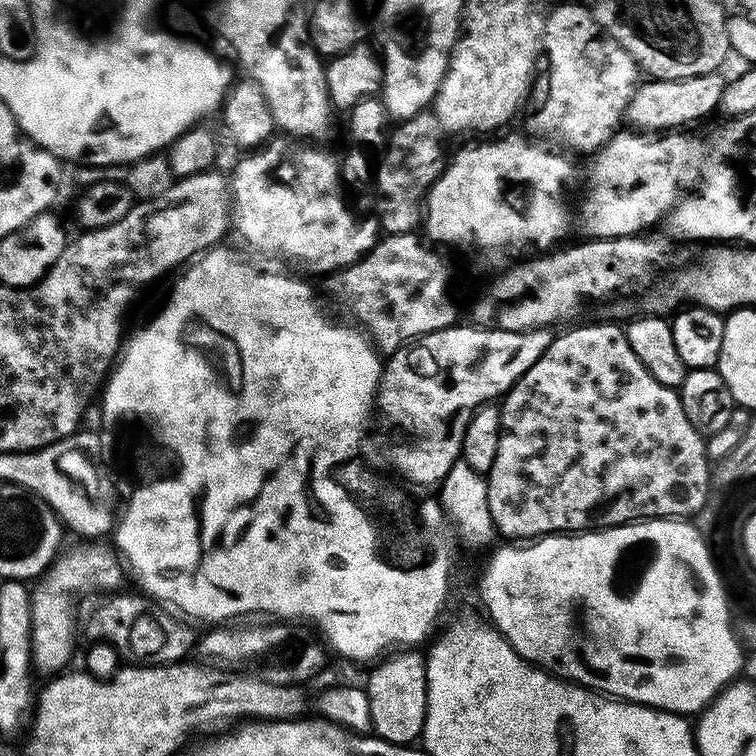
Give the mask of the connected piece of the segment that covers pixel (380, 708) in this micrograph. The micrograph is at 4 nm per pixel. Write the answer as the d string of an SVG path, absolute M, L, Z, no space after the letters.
M392 654L389 660L387 658L381 659L379 663L375 665L376 669L368 676L368 684L366 683L366 691L368 693L368 701L370 702L370 714L372 715L372 726L371 731L373 733L377 732L385 741L383 742L388 746L408 746L413 742L419 741L421 739L422 733L424 731L424 719L426 718L426 706L428 705L428 679L424 673L424 664L421 661L416 661L412 656L396 656L400 654Z

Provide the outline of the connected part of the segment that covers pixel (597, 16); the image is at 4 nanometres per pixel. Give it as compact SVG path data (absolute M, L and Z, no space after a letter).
M564 4L549 15L542 47L547 64L544 69L541 67L537 71L524 110L526 122L537 132L537 137L552 135L554 139L561 140L580 152L592 154L604 147L617 132L620 126L618 124L620 120L623 121L629 100L638 84L636 60L630 50L635 35L633 29L626 22L625 24L602 6L596 9Z

